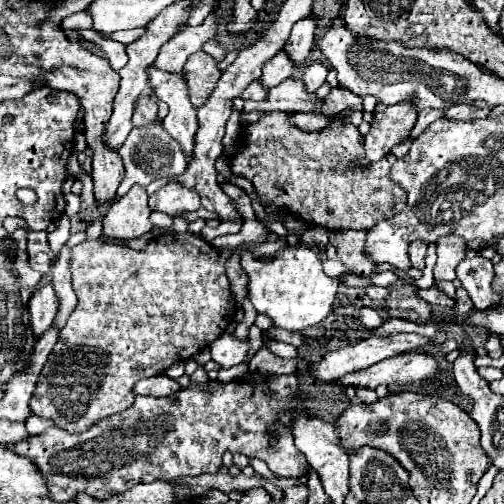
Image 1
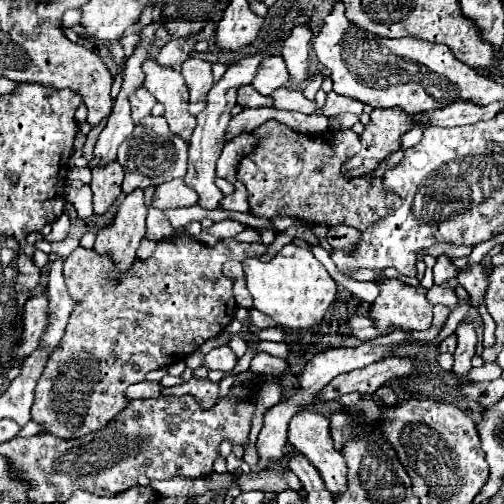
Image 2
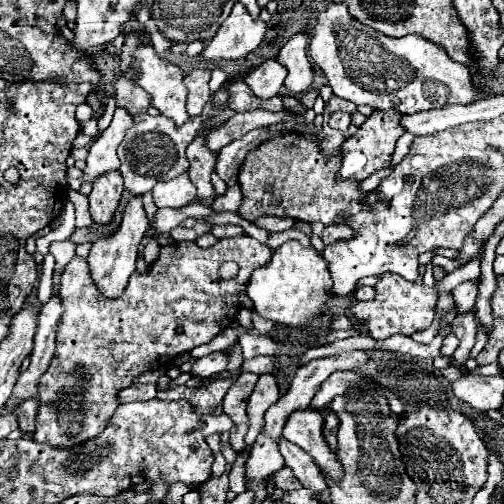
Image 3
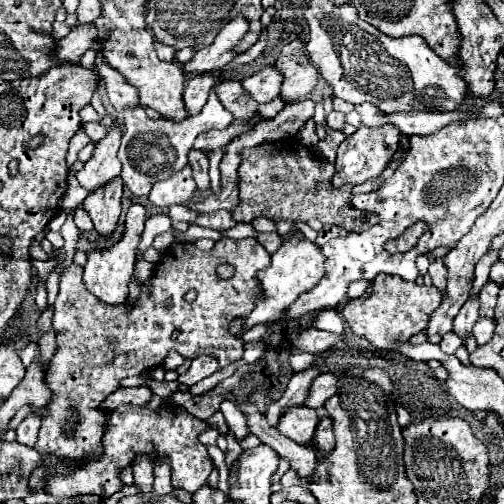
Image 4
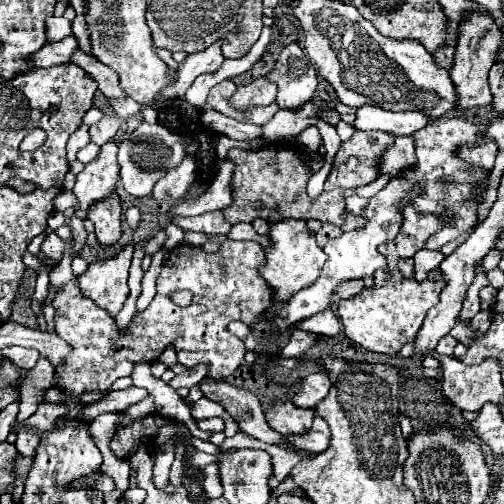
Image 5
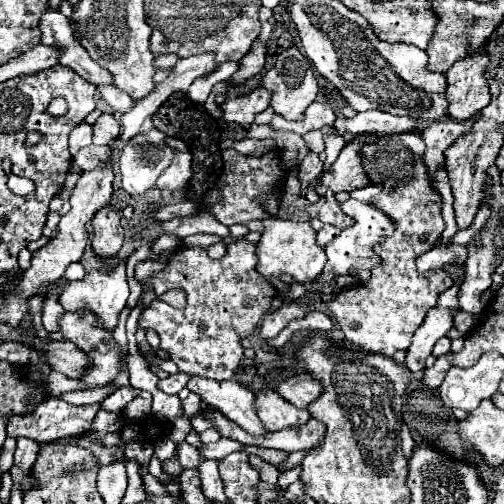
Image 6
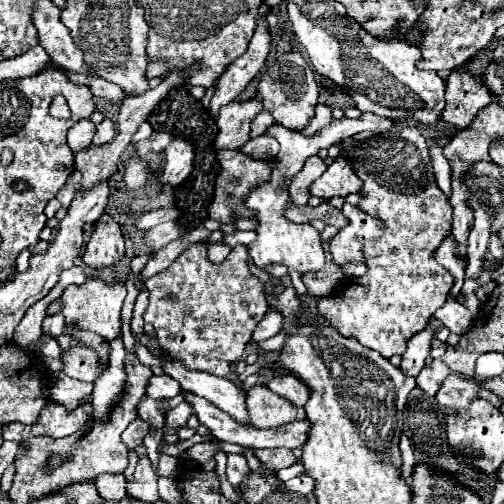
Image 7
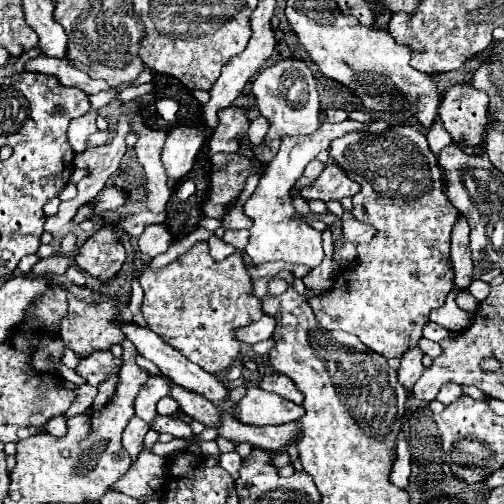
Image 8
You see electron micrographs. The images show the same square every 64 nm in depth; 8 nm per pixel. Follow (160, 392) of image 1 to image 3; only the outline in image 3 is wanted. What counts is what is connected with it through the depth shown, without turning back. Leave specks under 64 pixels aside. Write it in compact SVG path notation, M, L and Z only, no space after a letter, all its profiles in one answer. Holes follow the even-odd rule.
M134 384L134 386L128 386L124 390L118 392L118 400L120 404L124 402L144 402L144 400L150 400L156 396L156 386L154 384ZM146 386L152 386L152 390L146 390Z

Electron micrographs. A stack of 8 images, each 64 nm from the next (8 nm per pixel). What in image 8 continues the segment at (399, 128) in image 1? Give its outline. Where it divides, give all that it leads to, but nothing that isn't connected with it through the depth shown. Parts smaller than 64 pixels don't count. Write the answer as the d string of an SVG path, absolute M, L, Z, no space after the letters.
M338 164L326 166L322 170L322 174L308 186L304 188L300 194L304 200L322 200L322 202L330 202L330 200L342 200L346 196L354 196L360 190L358 184L354 184L352 180L348 180L348 176L344 176L344 172L340 172Z

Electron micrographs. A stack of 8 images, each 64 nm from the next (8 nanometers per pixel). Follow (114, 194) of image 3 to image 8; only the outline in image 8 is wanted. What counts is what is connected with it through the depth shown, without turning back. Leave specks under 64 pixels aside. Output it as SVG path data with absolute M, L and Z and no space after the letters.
M104 226L78 248L74 254L74 264L90 276L98 278L102 284L110 284L120 272L124 258L124 246L116 244L112 226Z

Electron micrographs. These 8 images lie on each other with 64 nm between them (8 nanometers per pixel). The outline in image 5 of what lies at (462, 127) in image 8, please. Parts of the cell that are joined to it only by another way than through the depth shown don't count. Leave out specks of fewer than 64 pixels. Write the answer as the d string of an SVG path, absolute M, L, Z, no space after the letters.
M472 14L460 24L460 40L454 56L454 66L450 68L450 78L456 88L456 108L458 110L468 110L476 106L486 106L492 102L492 94L488 88L488 70L494 64L498 44L502 40L502 30L494 24L490 16L484 14Z

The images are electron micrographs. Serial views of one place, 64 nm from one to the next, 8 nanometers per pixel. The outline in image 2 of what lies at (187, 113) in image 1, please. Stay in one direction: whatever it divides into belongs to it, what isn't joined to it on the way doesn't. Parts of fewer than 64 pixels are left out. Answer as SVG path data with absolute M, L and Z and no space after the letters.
M154 58L144 60L144 88L164 104L164 118L168 120L172 132L178 136L192 136L192 128L196 126L196 118L188 114L188 88L182 74L174 68L160 66Z

